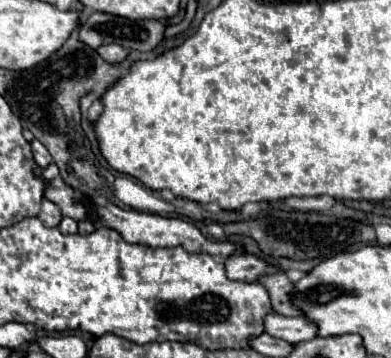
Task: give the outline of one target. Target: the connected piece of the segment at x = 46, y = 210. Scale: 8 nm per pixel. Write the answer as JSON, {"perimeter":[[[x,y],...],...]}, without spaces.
{"perimeter":[[[43,199],[43,201],[41,201],[41,213],[39,213],[39,219],[41,219],[47,227],[57,227],[59,221],[63,219],[63,215],[61,215],[61,211],[59,211],[59,207],[57,207],[55,203]]]}

